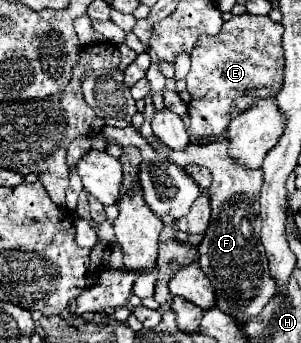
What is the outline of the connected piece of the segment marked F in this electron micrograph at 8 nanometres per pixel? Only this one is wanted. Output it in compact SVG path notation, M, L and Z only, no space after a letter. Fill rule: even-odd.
M150 138L148 142L178 166L200 166L212 172L212 184L208 188L212 218L206 236L198 246L198 264L214 286L216 308L236 318L240 326L246 326L250 318L262 312L264 304L276 292L276 282L270 276L268 260L260 244L258 194L262 186L262 172L240 168L240 164L228 156L228 140L216 140L204 146L190 144L184 152L168 152L168 148L164 148L164 144L160 144L156 138Z

